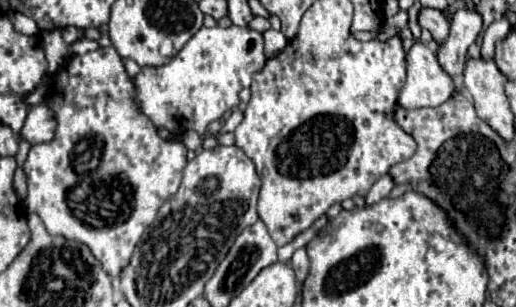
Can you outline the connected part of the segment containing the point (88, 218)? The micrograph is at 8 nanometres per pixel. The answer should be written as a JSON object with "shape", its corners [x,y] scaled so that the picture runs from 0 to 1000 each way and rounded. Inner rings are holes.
{"shape":[[[207,150],[207,156],[188,156],[180,169],[169,169],[161,182],[141,182],[126,221],[118,221],[103,267],[99,267],[99,300],[91,313],[91,339],[103,352],[107,365],[107,391],[110,391],[110,430],[107,430],[107,450],[91,469],[72,469],[72,476],[60,476],[56,489],[56,508],[48,521],[48,567],[52,567],[52,599],[56,599],[56,638],[48,645],[48,678],[56,697],[76,697],[76,710],[83,717],[91,756],[99,769],[122,769],[130,782],[149,782],[149,788],[161,788],[165,801],[172,801],[176,827],[196,853],[200,879],[219,899],[219,906],[231,906],[231,879],[238,879],[238,866],[246,866],[246,853],[254,853],[254,827],[269,788],[269,775],[277,769],[277,749],[285,749],[285,736],[300,717],[304,691],[308,691],[308,671],[316,671],[316,658],[335,638],[351,599],[351,573],[355,573],[355,547],[362,541],[362,482],[359,469],[351,463],[331,463],[331,456],[316,456],[300,410],[266,358],[266,339],[262,339],[262,280],[258,280],[258,261],[246,248],[242,235],[242,215],[238,215],[238,195],[231,189],[227,163],[219,150]]]}

